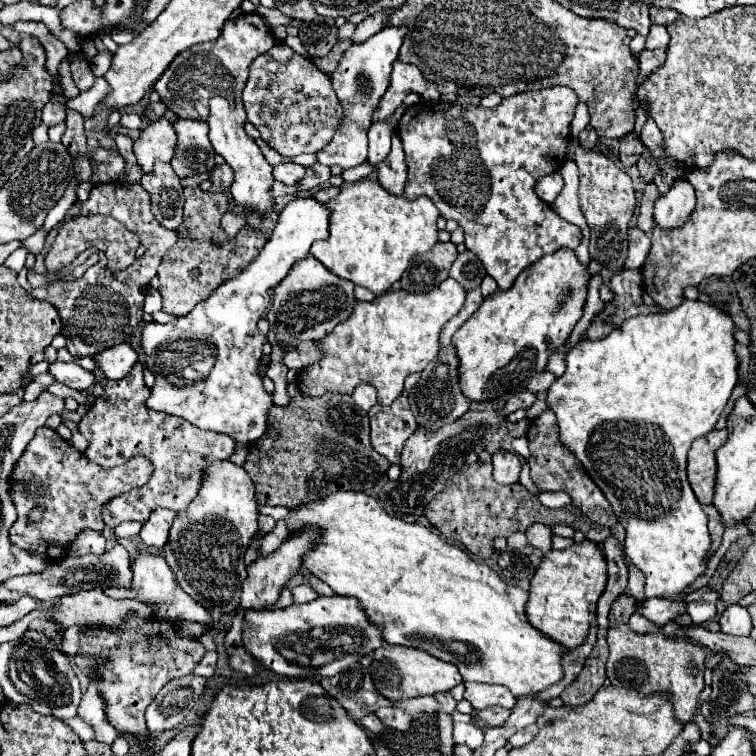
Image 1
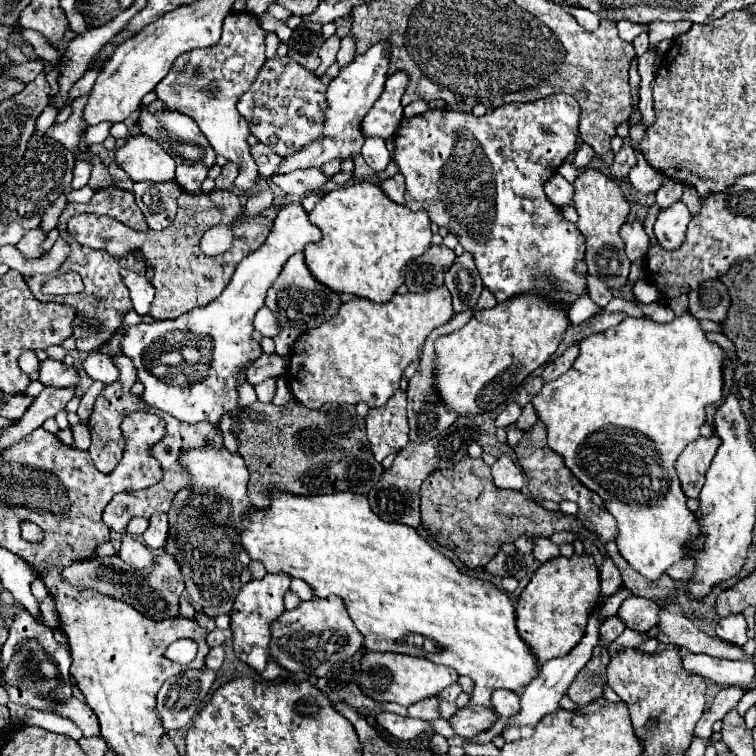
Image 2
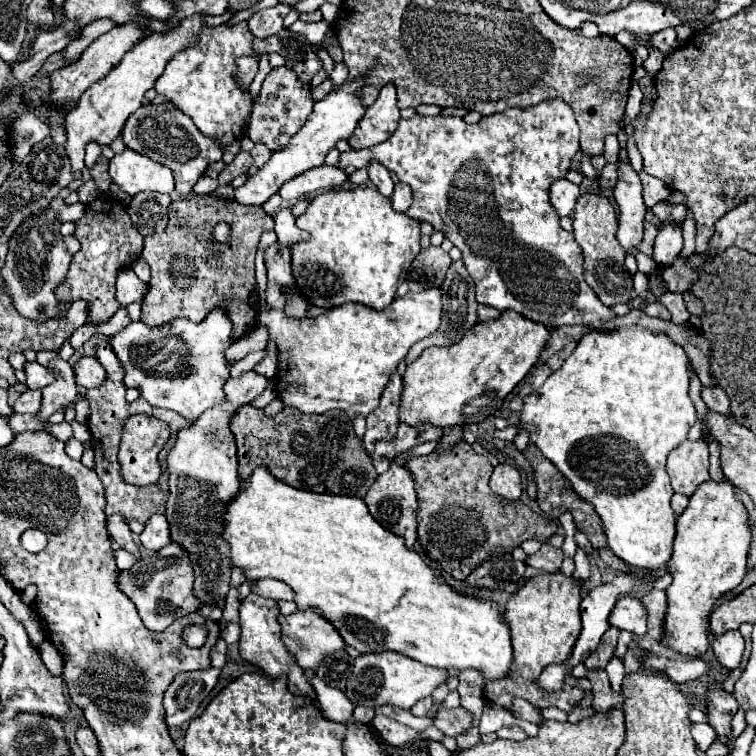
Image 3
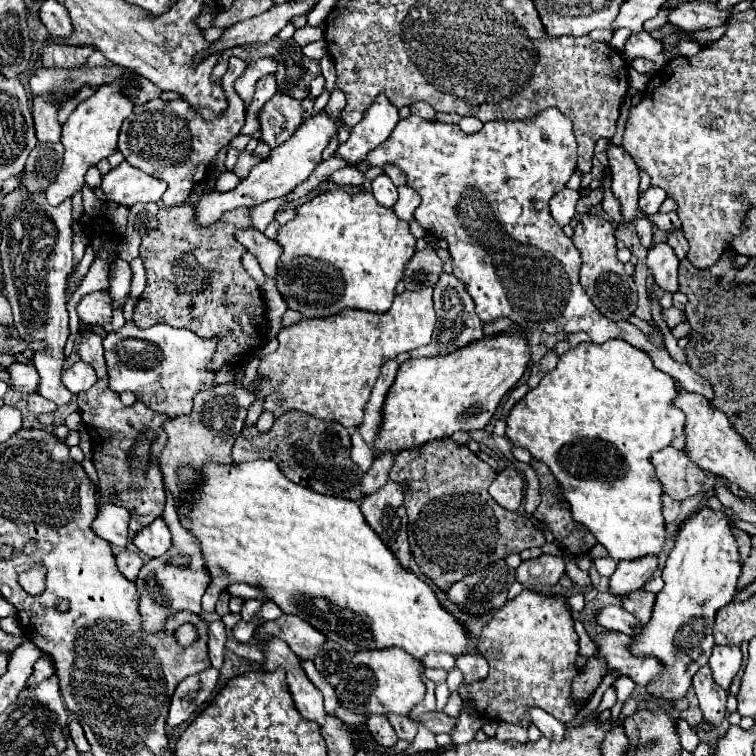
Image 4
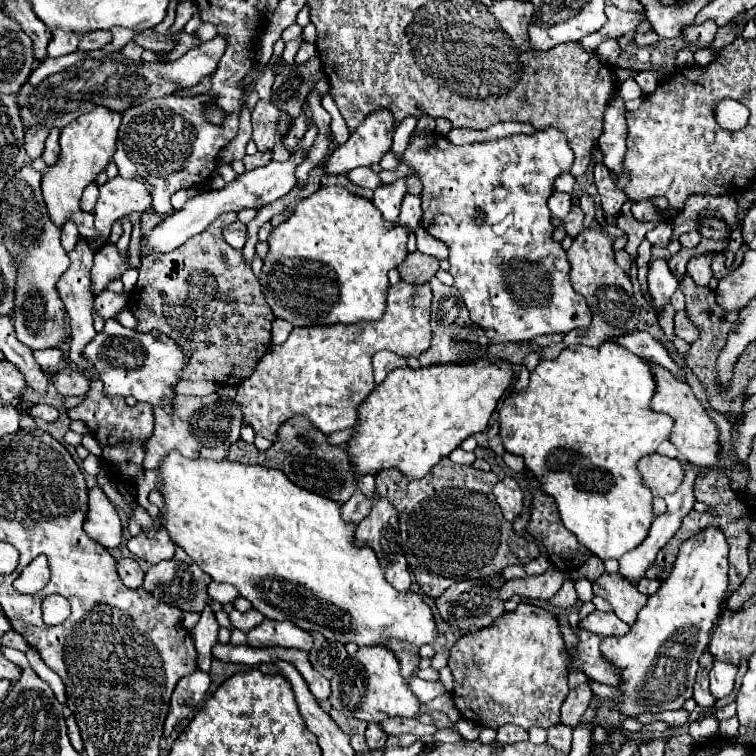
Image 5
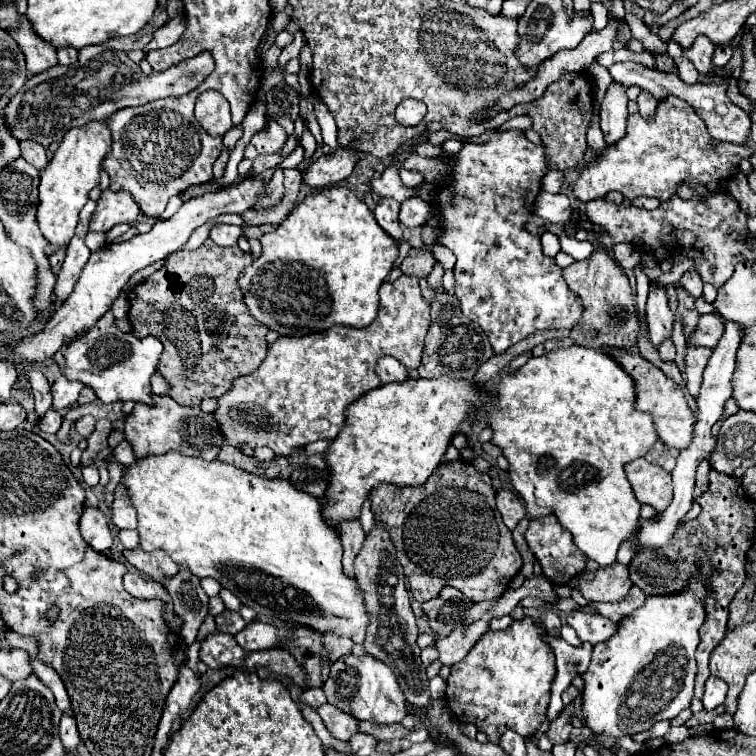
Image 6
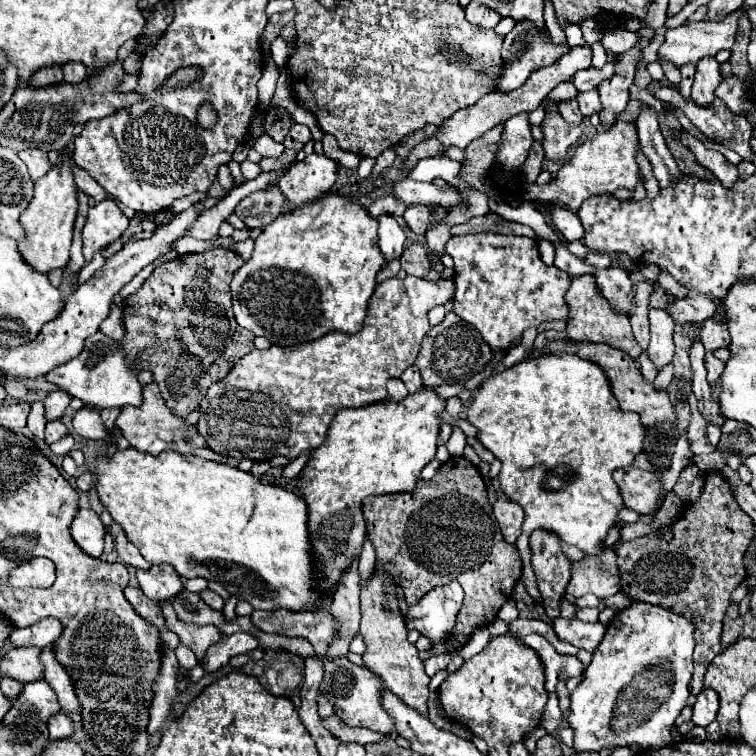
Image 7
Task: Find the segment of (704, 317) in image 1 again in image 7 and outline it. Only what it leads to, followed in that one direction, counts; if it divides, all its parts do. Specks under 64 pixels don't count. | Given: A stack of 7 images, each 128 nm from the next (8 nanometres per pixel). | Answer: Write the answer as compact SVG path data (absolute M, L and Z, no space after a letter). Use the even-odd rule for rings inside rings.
M542 356L528 358L504 372L492 374L474 396L466 410L466 420L478 428L476 438L488 448L500 462L500 490L516 504L524 508L524 540L532 530L548 530L560 536L566 544L580 548L586 554L602 554L600 542L608 530L616 524L618 508L622 508L622 496L612 480L616 468L630 466L634 456L642 452L644 428L638 414L622 412L602 370L578 356Z

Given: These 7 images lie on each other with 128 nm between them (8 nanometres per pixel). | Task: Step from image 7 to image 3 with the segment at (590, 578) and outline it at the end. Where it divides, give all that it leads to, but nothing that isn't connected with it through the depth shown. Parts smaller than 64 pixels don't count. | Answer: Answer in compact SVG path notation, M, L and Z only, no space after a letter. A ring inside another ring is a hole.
M650 590L642 600L648 614L648 634L654 640L662 638L662 624L666 612L666 592L664 590Z

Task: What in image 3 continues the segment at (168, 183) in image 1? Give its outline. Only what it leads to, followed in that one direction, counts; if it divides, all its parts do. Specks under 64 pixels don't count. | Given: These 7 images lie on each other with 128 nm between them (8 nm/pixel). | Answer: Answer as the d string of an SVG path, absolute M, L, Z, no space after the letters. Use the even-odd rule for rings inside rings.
M142 192L130 200L128 214L142 236L162 232L166 228L170 202L172 200L168 194L156 192Z

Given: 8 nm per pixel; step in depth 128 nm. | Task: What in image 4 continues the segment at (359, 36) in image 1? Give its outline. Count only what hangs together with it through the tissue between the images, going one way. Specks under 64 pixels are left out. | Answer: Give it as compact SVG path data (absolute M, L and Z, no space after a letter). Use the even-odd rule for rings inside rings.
M336 88L336 90L332 92L332 96L330 96L324 112L326 112L334 122L338 122L338 120L340 120L340 112L344 110L344 104L346 104L346 98L344 98L344 94Z

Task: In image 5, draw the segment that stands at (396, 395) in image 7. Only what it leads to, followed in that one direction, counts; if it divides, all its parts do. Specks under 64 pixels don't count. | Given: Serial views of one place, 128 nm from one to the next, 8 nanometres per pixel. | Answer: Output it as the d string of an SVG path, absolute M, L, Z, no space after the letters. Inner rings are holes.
M380 350L380 352L376 352L376 356L372 356L374 382L380 384L380 382L384 382L388 372L392 372L396 368L406 368L406 366L408 366L406 358L400 358L400 356L396 356L394 352L388 352L388 350Z

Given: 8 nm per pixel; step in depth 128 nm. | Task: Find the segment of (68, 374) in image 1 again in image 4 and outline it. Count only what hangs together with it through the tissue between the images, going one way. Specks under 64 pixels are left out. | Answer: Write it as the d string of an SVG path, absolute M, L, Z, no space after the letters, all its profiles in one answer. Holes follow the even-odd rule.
M14 362L12 366L6 368L6 372L10 374L10 388L14 392L20 392L22 396L32 394L40 382L40 376L32 364Z

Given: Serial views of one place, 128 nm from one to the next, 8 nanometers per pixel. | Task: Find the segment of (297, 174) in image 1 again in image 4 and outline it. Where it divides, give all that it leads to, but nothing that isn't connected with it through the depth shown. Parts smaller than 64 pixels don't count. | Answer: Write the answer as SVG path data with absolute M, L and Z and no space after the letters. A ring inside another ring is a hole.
M346 166L346 168L338 170L338 172L334 172L328 180L338 184L338 186L362 186L366 178L356 166ZM276 198L276 200L269 200L264 202L264 204L260 204L260 206L250 208L252 226L262 232L268 226L268 222L274 220L275 214L280 210L282 204L284 204L284 198Z

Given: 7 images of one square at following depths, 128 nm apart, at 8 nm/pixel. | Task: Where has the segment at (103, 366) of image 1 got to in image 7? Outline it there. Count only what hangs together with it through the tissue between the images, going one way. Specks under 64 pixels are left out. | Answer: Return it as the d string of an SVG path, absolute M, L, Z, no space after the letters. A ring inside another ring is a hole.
M54 390L44 398L44 418L46 422L60 420L66 406L70 404L70 396L64 390Z

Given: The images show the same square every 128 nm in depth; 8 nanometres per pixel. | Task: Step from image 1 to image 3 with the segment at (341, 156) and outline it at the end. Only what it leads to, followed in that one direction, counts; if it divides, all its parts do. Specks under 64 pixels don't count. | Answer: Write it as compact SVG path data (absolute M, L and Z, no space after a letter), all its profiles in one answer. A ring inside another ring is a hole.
M360 80L346 82L344 86L340 86L340 90L332 90L324 100L316 102L314 112L306 120L304 128L300 128L300 132L296 136L292 136L292 140L288 142L286 148L282 148L280 152L274 152L262 168L252 170L248 180L240 188L234 190L232 200L238 204L264 204L272 194L276 194L280 190L280 186L288 178L300 176L310 168L322 166L324 156L336 146L338 140L348 140L352 136L356 124L360 122L360 118L366 112L366 108L360 104L360 98L358 98L360 84L362 84Z

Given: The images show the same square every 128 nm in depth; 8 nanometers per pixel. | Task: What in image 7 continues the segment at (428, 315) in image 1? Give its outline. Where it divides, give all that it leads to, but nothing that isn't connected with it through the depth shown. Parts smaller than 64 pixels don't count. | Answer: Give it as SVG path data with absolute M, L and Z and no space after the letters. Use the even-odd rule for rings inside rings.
M406 276L404 280L388 278L382 284L378 284L372 298L368 300L368 312L360 332L328 332L314 342L300 344L294 348L270 346L268 350L252 350L248 356L240 358L238 364L234 364L232 372L228 372L224 380L212 384L204 400L200 400L200 420L196 424L200 436L206 438L206 446L210 450L236 462L244 458L260 462L270 460L274 456L298 458L302 452L318 448L320 444L324 444L326 430L340 408L362 408L388 400L386 382L392 376L400 378L402 372L414 364L420 350L420 342L430 330L428 312L434 306L446 304L446 300L452 298L452 278L436 282L428 282L416 276Z

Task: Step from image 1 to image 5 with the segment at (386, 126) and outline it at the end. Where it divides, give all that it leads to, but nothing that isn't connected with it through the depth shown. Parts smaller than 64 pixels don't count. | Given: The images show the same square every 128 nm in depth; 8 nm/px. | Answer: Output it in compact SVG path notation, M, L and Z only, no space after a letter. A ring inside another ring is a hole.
M400 178L394 184L384 184L378 190L374 190L374 200L372 202L382 212L382 218L386 222L396 224L404 194L406 194L406 178Z

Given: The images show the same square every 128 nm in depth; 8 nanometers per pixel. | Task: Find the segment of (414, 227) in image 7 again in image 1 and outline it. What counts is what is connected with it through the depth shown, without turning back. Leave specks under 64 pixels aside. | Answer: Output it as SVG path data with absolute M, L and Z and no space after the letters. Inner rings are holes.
M396 132L392 134L392 150L390 154L384 158L384 162L380 162L376 166L378 172L378 182L384 190L388 190L394 196L402 196L404 194L404 184L406 184L406 162L404 162L404 150L402 150L402 142L396 136Z

